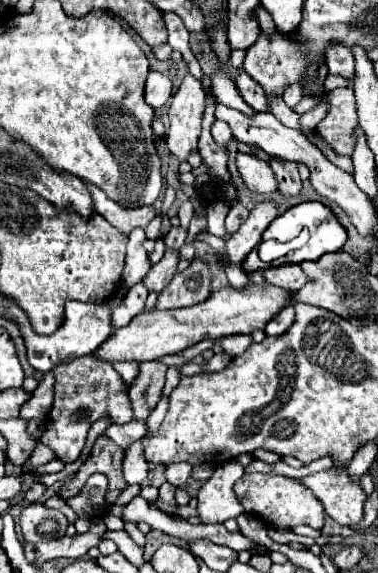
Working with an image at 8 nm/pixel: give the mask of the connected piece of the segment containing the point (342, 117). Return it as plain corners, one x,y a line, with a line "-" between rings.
338,88
324,98
330,102
328,116
316,126
316,132
338,152
350,156
354,150
354,128
358,126
358,114
354,106
354,90

